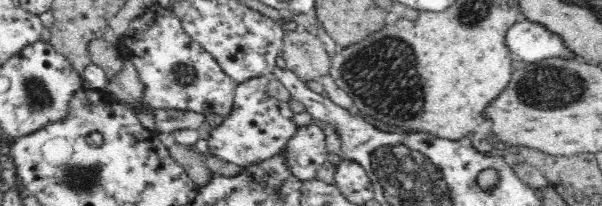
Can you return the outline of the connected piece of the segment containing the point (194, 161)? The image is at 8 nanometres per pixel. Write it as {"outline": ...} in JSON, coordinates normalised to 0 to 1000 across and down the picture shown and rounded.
{"outline":[[[287,694],[279,714],[281,743],[309,825],[314,869],[321,879],[327,913],[341,908],[346,879],[352,874],[352,830],[341,791],[341,752],[327,743],[314,709]]]}

